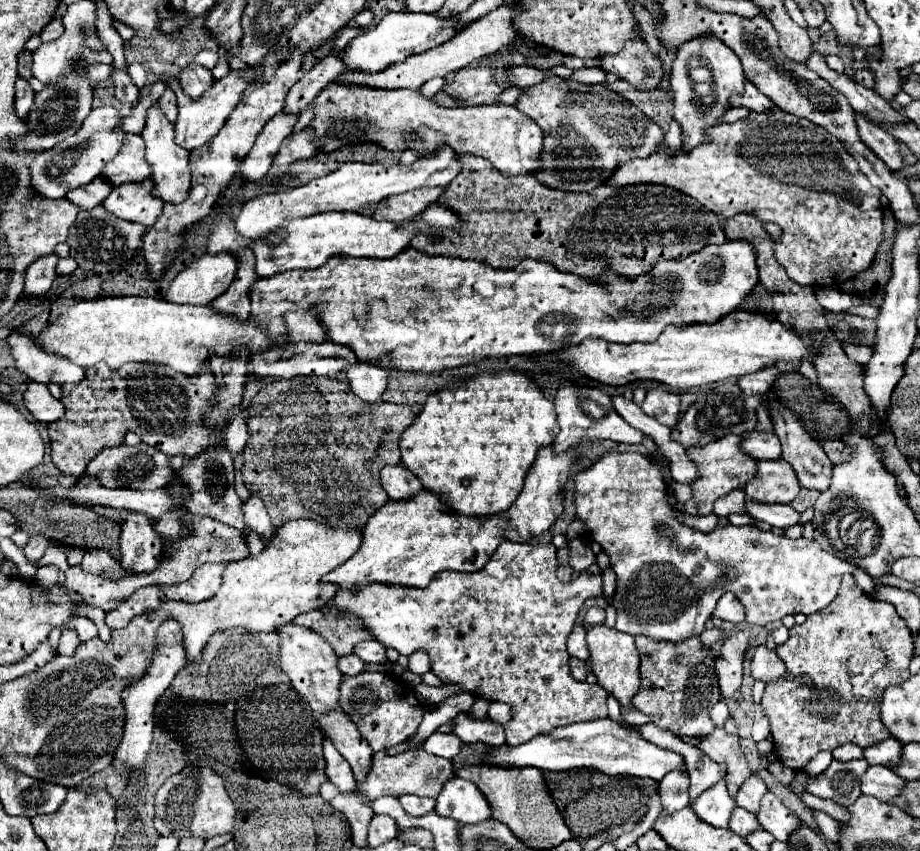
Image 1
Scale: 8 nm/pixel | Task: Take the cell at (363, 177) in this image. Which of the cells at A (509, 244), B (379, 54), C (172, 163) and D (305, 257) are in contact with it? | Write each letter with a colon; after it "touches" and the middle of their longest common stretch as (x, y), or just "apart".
A: touches (459, 170)
B: apart
C: apart
D: touches (310, 215)

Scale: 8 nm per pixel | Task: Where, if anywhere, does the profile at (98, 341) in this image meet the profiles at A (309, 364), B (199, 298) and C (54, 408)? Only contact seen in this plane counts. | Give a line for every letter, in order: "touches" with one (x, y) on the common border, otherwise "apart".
A: touches (260, 351)
B: touches (185, 304)
C: apart

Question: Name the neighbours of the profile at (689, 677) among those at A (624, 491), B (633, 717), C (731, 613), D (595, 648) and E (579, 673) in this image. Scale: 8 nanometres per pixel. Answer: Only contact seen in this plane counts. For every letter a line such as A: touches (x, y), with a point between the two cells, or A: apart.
A: touches (666, 640)
B: touches (643, 713)
C: apart
D: touches (639, 670)
E: apart

